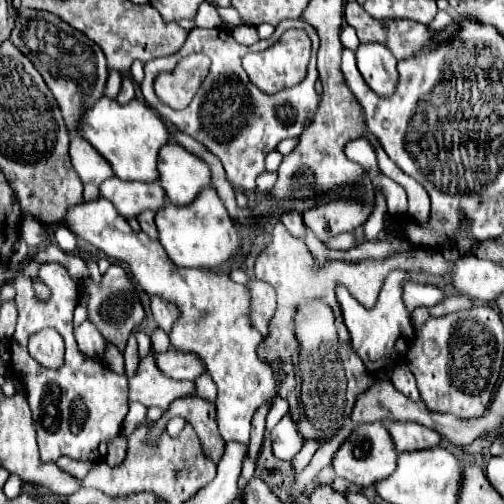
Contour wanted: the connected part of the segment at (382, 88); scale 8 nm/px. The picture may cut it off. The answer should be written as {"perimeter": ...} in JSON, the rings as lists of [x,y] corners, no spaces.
{"perimeter":[[[360,44],[356,50],[358,70],[362,72],[366,84],[382,98],[394,94],[394,86],[398,84],[396,58],[390,54],[386,46],[380,44]]]}

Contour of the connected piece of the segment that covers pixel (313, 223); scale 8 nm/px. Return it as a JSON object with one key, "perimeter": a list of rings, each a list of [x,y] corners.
{"perimeter":[[[330,200],[304,212],[304,224],[326,244],[330,238],[342,232],[354,232],[356,226],[368,220],[372,206],[358,200]]]}

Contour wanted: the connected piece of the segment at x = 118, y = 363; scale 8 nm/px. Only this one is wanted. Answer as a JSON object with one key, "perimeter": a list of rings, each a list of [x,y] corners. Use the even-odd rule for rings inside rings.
{"perimeter":[[[106,344],[106,360],[104,360],[104,362],[106,362],[108,368],[114,368],[116,374],[126,374],[122,354],[120,354],[114,346],[110,346],[110,344]]]}

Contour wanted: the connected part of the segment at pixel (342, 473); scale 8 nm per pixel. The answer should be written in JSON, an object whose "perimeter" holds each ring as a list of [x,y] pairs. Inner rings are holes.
{"perimeter":[[[374,422],[366,428],[366,438],[362,442],[356,442],[356,438],[346,440],[342,444],[342,448],[336,452],[336,458],[332,464],[340,478],[344,478],[356,486],[368,488],[368,486],[374,486],[374,482],[388,478],[396,466],[396,460],[398,460],[398,454],[394,450],[394,442],[390,438],[388,430],[380,422]]]}

